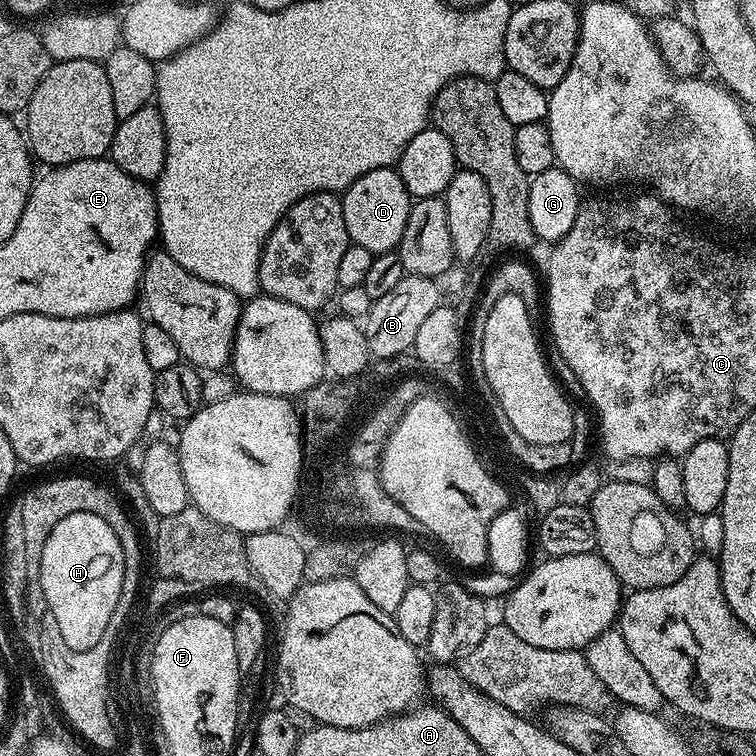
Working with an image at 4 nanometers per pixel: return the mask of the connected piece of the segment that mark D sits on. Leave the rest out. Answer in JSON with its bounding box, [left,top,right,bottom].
[342,167,413,254]

